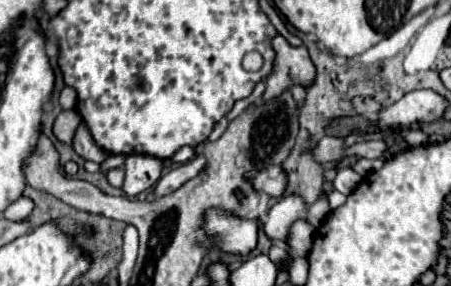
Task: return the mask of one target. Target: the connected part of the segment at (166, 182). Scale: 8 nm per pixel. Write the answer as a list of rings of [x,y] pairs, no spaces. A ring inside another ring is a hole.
[[[195,156],[191,162],[181,164],[177,168],[173,168],[171,172],[167,172],[165,176],[161,176],[161,180],[155,184],[153,194],[155,198],[163,198],[171,192],[175,192],[179,186],[183,186],[187,180],[195,178],[199,174],[199,170],[205,168],[205,158],[203,156]]]

